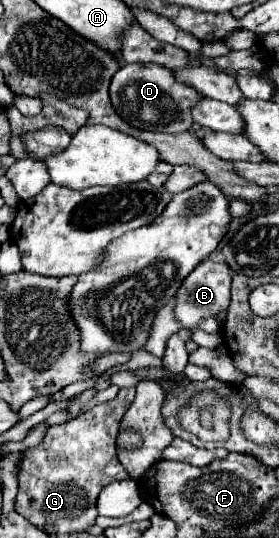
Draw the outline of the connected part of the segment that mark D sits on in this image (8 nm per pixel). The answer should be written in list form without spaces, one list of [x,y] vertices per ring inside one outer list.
[[[130,63],[122,65],[110,83],[110,99],[114,111],[132,127],[162,131],[162,133],[182,133],[192,127],[192,105],[200,99],[192,87],[182,85],[174,79],[172,71],[154,63]]]

